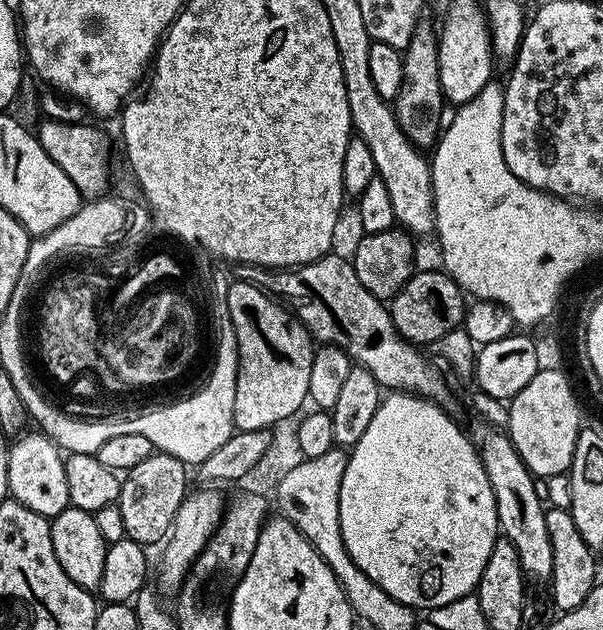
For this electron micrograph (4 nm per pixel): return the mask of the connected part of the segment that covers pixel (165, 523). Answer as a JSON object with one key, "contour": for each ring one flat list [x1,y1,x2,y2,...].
{"contour":[[155,452,124,475,117,506,124,519,126,539,144,546,158,545,166,539,176,512,189,490,187,472,188,467,176,456]]}

